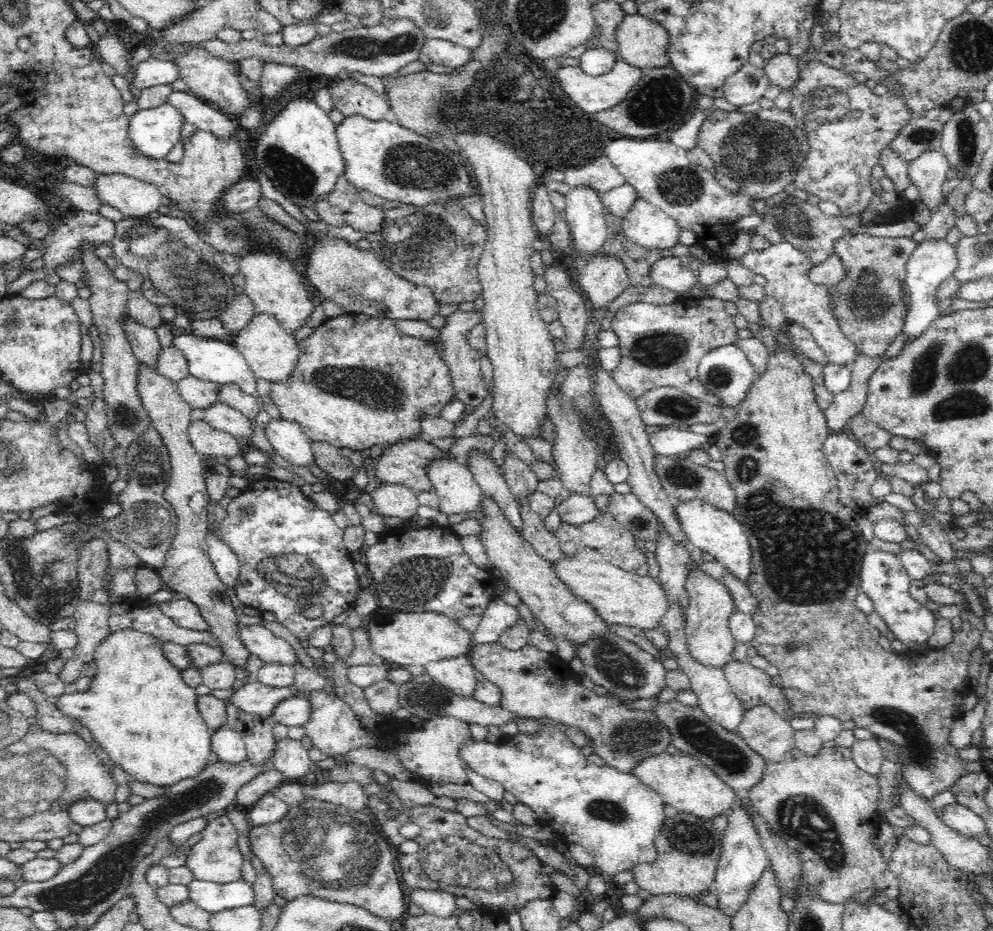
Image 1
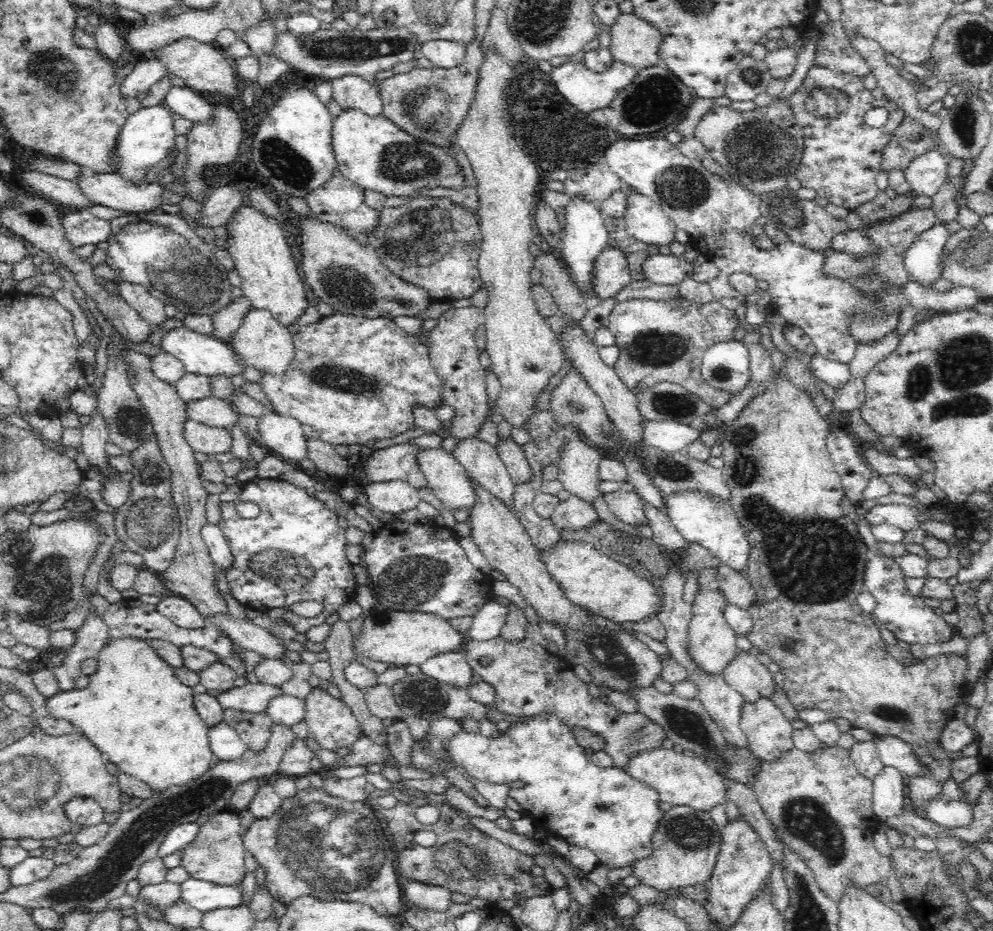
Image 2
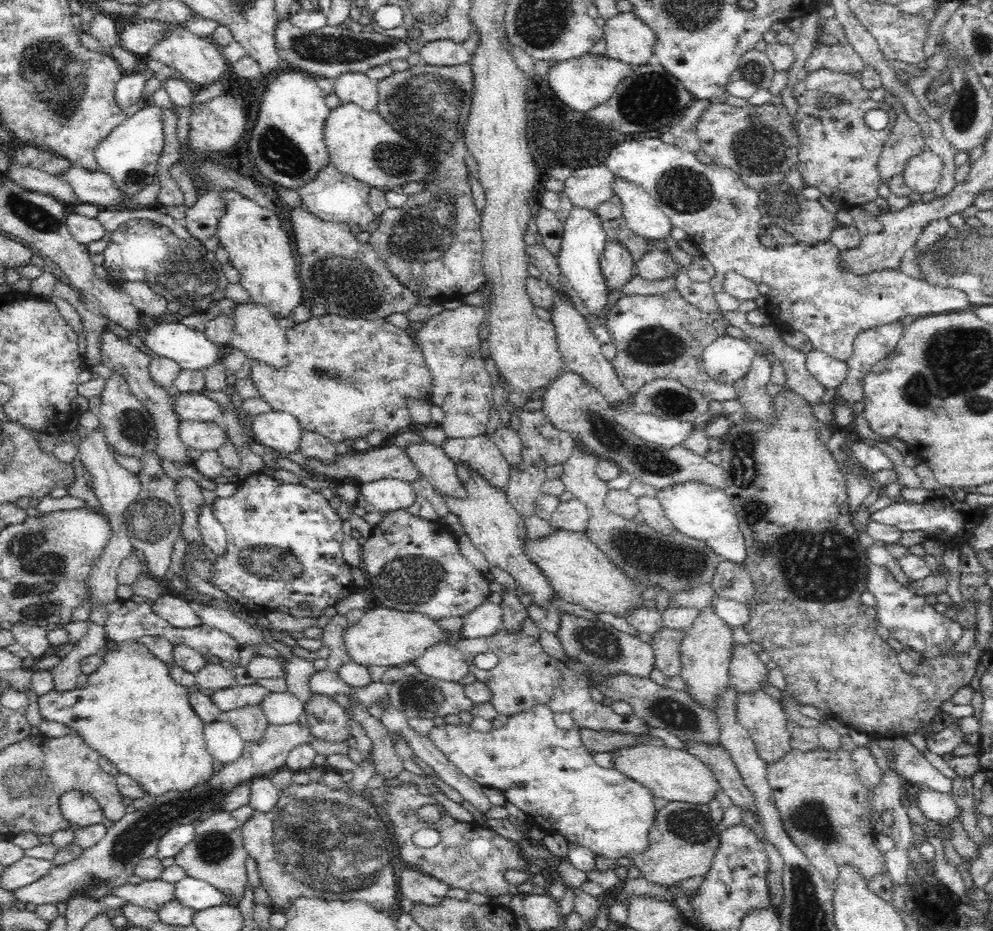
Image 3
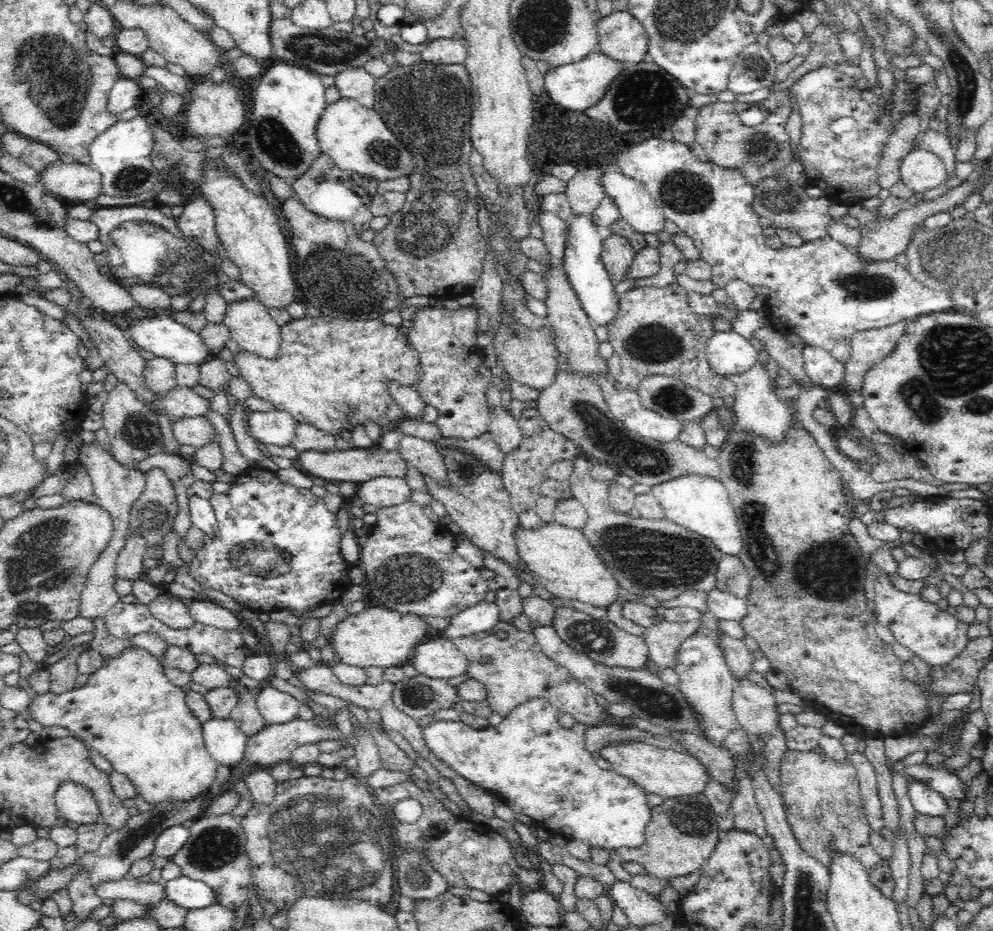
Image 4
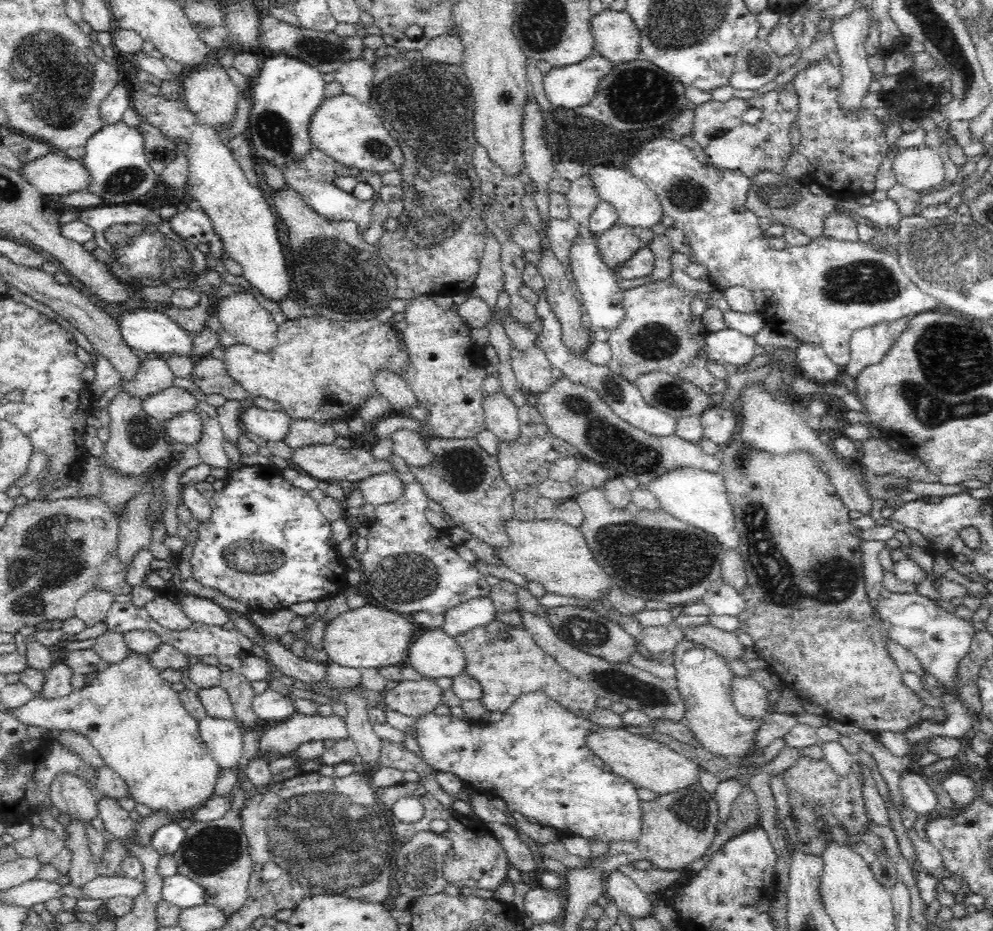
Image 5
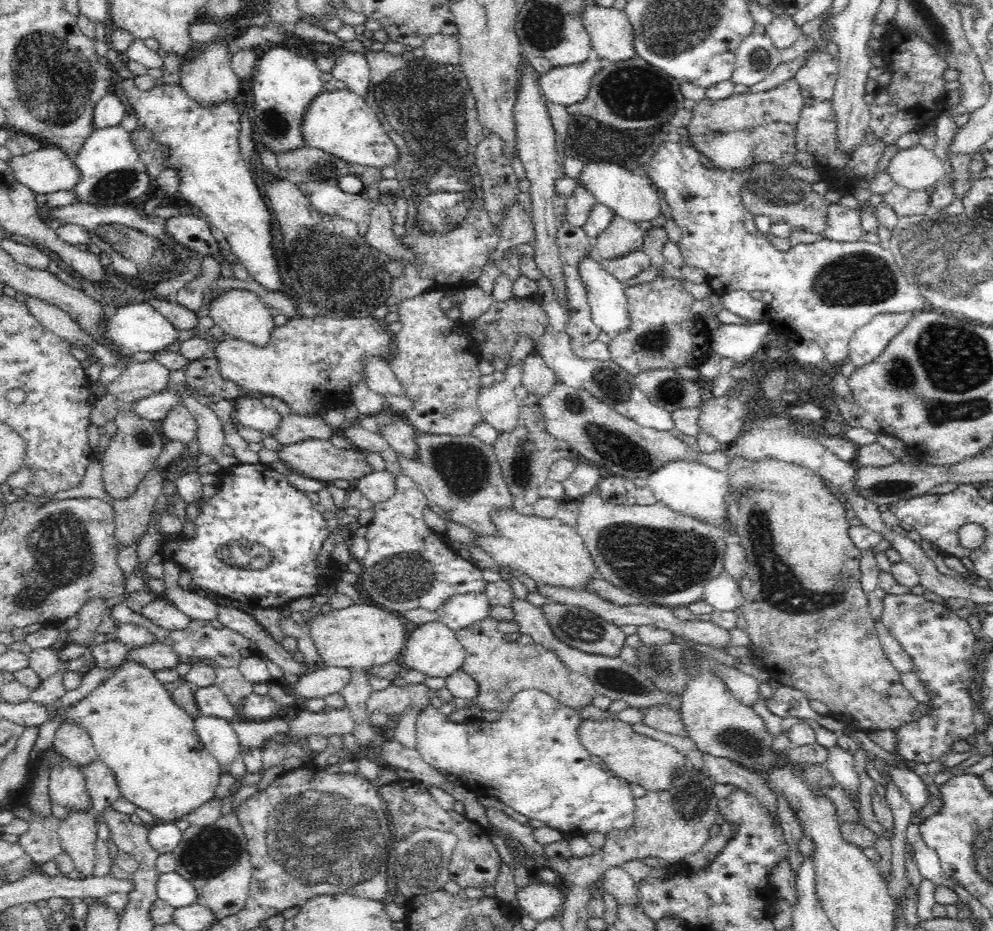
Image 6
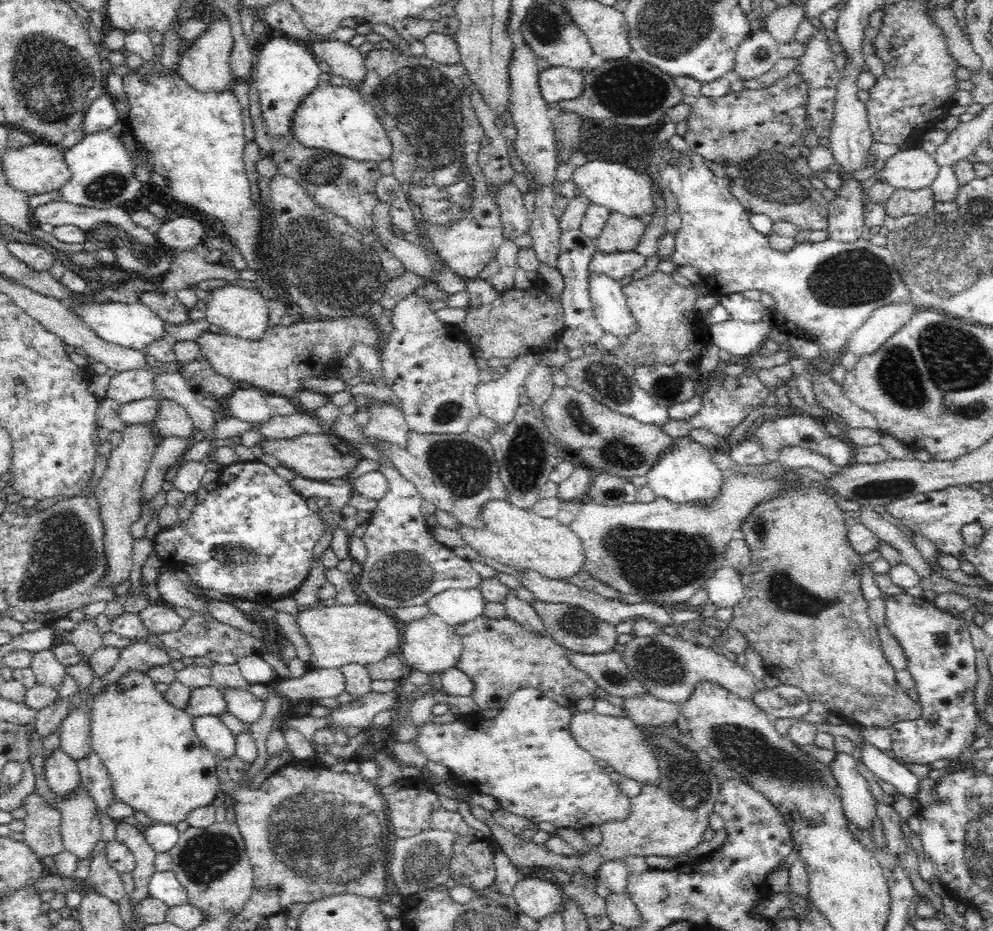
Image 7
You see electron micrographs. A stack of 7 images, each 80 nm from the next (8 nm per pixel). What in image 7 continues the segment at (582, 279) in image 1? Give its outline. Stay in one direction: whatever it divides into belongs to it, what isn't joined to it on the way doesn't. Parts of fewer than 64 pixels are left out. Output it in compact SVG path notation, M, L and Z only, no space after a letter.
M611 212L606 226L598 235L598 250L604 253L633 251L645 229L641 218L629 218L618 212Z

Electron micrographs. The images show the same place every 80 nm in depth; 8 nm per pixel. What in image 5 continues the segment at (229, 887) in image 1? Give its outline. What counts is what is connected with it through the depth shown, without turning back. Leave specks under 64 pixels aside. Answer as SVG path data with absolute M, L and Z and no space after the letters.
M178 873L163 878L161 898L180 909L206 904L206 893L202 885Z

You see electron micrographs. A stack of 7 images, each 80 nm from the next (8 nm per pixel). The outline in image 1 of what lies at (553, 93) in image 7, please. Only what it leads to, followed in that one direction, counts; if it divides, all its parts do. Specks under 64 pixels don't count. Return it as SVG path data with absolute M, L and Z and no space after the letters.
M618 59L610 72L600 76L590 76L580 66L560 67L555 75L562 90L568 94L575 105L582 108L584 112L588 112L588 114L594 114L594 112L602 112L602 110L605 111L620 104L628 91L640 82L643 77L642 70L642 68L636 68L634 65L628 64L625 60Z

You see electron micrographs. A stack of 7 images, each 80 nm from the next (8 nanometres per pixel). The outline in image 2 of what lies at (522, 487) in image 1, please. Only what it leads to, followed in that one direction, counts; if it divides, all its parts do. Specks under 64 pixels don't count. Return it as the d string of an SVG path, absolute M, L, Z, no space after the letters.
M514 438L499 439L495 446L514 486L526 484L533 479L533 469L522 452L523 448L514 441Z

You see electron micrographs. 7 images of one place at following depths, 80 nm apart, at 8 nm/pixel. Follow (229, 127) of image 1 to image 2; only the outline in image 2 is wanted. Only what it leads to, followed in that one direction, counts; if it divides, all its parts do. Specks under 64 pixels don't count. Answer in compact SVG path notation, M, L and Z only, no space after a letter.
M186 85L170 86L164 98L170 108L192 123L209 125L215 117L212 103Z

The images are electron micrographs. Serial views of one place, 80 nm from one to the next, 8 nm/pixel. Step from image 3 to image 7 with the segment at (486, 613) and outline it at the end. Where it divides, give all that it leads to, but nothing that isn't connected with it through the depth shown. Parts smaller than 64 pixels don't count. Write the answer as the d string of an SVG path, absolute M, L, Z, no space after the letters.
M446 589L427 600L428 608L450 626L466 624L483 615L484 597L475 589Z

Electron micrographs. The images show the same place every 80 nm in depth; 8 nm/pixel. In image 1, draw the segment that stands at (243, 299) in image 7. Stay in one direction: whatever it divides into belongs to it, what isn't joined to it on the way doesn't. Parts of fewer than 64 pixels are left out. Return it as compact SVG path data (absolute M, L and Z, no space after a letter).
M256 313L250 322L237 331L230 340L242 353L252 372L271 383L285 383L297 365L299 357L298 342L292 333L284 330L274 315Z

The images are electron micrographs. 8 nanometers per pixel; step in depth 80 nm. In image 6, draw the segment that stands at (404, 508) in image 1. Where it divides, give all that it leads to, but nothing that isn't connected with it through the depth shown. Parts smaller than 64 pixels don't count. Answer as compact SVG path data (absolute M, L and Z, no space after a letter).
M387 469L372 471L352 483L368 500L378 504L388 500L395 492L395 475Z

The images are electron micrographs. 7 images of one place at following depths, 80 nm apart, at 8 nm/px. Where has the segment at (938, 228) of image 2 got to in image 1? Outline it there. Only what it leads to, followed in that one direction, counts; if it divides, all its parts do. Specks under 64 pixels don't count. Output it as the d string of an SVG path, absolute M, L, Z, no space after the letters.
M926 239L917 244L911 257L906 261L906 278L910 292L909 307L905 316L902 331L905 334L905 342L916 340L923 332L940 316L942 305L935 299L938 288L948 277L952 277L958 261L953 246L946 239Z

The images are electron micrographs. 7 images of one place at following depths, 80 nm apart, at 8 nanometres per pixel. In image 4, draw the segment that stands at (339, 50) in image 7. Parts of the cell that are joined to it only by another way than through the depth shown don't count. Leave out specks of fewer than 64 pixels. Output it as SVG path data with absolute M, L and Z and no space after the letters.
M364 67L347 68L335 76L335 86L344 98L352 98L366 108L373 108L375 79Z

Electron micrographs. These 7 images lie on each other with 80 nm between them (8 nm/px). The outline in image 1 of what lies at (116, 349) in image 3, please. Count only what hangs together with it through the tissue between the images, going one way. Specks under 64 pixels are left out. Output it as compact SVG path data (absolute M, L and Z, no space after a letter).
M144 363L138 365L138 394L143 408L148 411L151 426L158 431L166 445L171 464L171 476L163 492L164 498L170 503L173 514L178 519L175 525L174 542L166 552L164 566L157 570L165 588L173 591L184 599L191 600L202 617L209 625L209 630L222 644L226 661L236 667L247 670L250 652L240 641L238 635L239 616L234 613L232 601L226 594L226 586L214 570L206 544L206 506L210 502L207 494L205 472L207 465L203 463L203 455L196 452L188 436L191 424L190 411L193 409L178 390L177 383L158 374L152 367Z

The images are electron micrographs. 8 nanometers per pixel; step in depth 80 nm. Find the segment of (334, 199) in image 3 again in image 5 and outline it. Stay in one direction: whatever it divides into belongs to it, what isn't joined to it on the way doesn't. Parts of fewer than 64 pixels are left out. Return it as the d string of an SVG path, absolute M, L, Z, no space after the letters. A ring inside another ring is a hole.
M313 148L310 156L302 159L301 163L290 164L290 168L286 168L283 174L286 177L287 187L294 188L294 191L298 192L298 195L302 195L302 199L308 204L308 207L312 208L318 215L334 221L350 220L357 226L360 233L363 233L371 226L372 208L379 200L383 186L382 178L378 173L360 171L354 167L343 167L342 164L327 156L326 152ZM342 176L354 177L358 183L369 184L374 188L373 198L371 200L358 200L354 194L348 194L348 192L340 190L334 184L334 180Z

